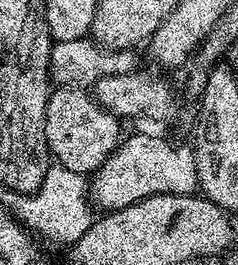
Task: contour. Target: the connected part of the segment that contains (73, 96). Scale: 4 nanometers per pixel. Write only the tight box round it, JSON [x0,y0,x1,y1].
[46,86,122,175]

